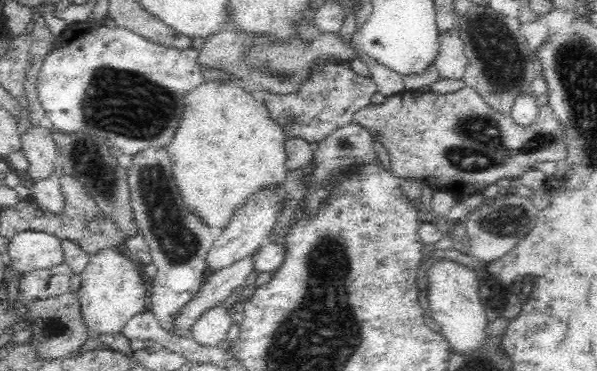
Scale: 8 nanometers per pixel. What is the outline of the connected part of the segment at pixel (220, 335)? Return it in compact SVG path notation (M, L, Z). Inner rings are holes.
M218 303L197 316L192 326L191 337L199 345L224 347L232 324L234 323L228 311L222 303Z

